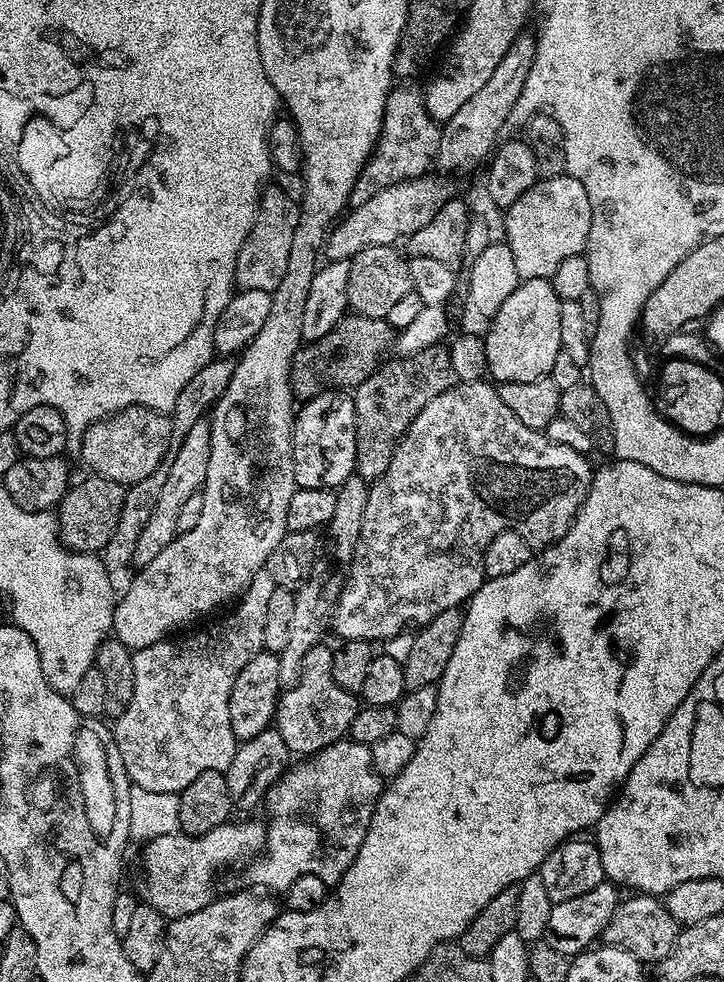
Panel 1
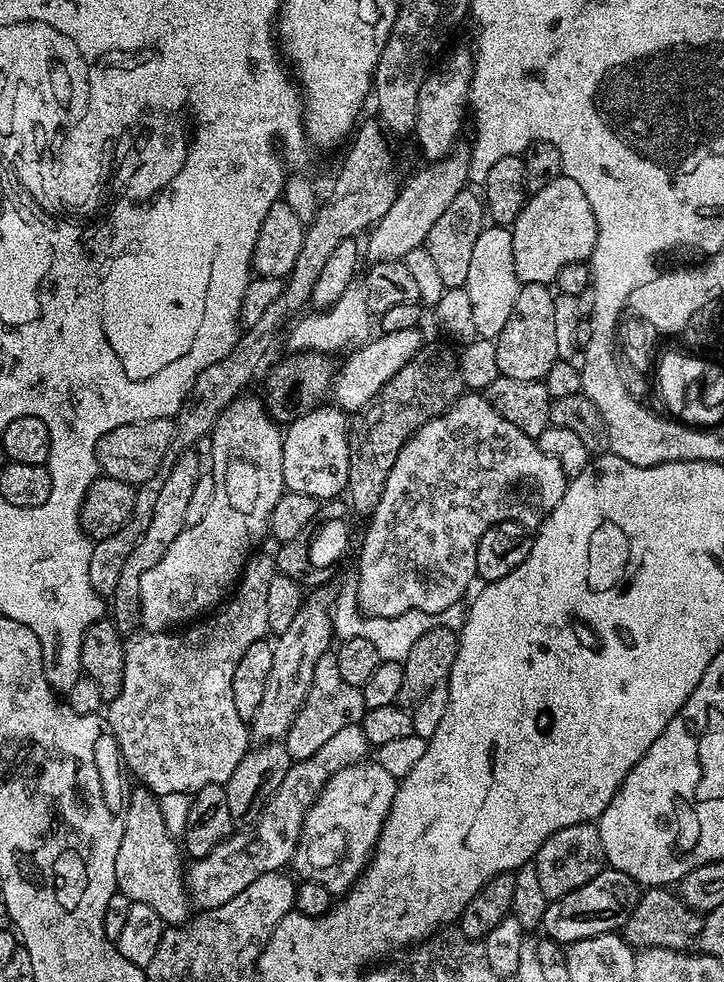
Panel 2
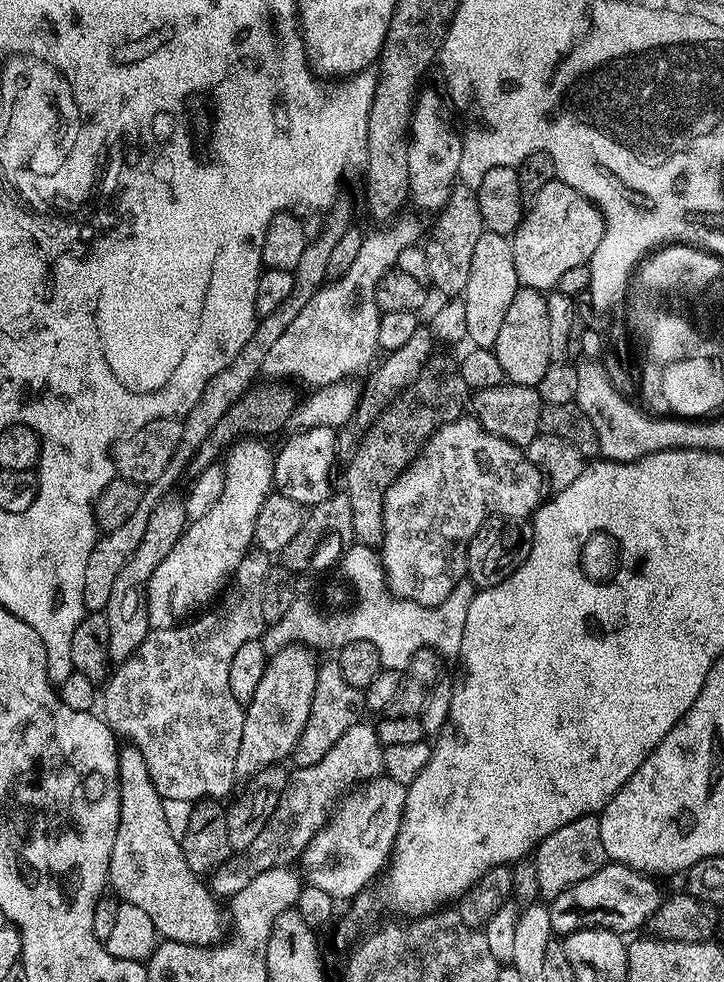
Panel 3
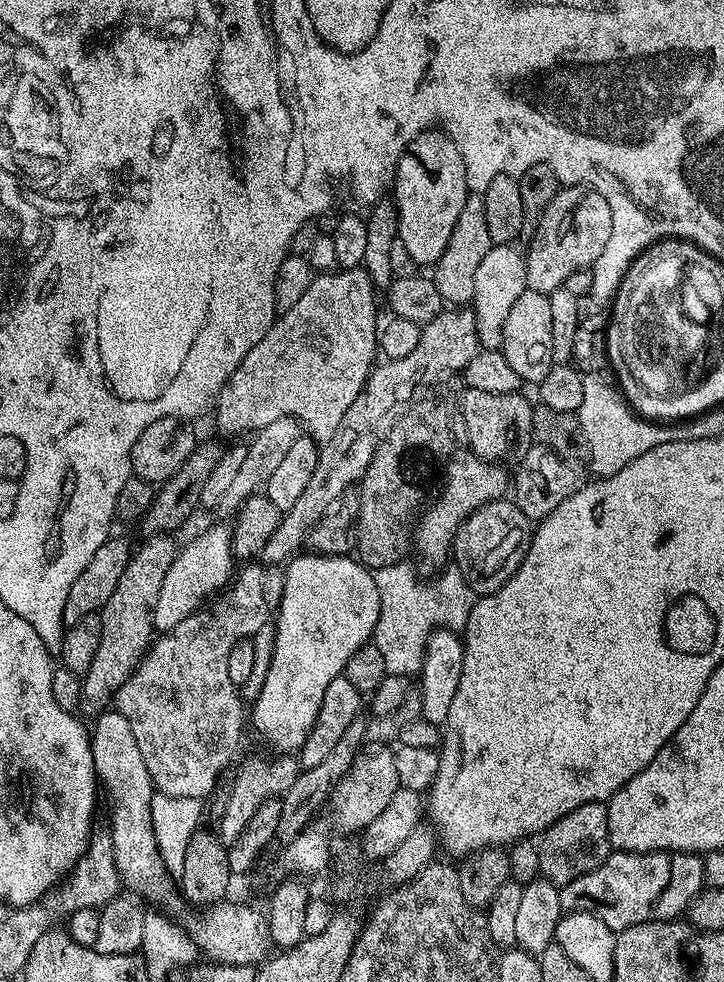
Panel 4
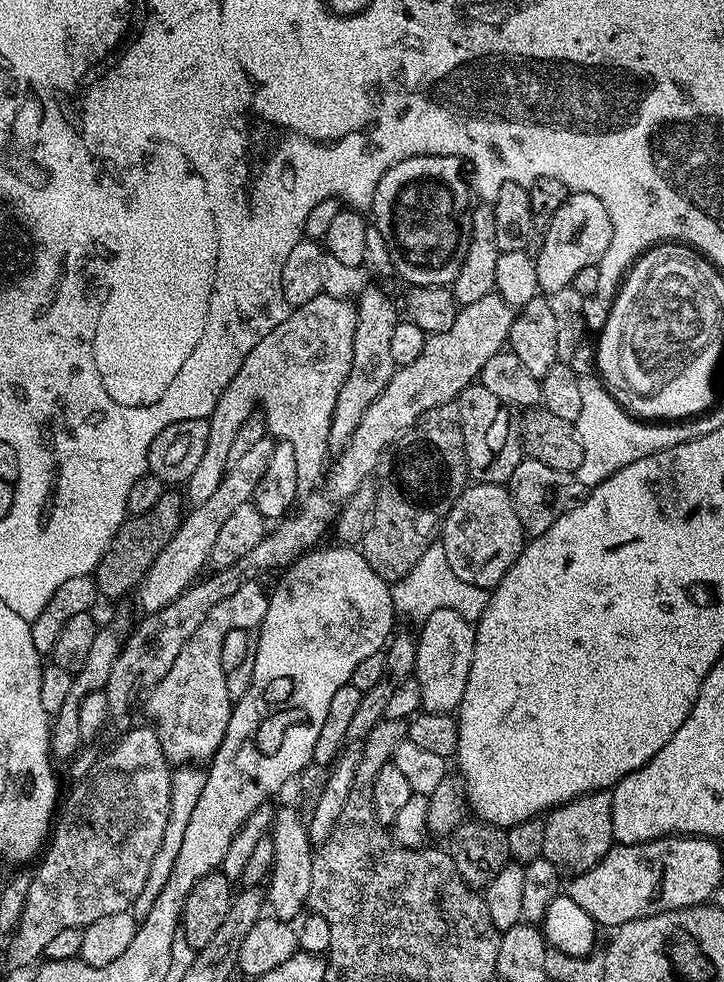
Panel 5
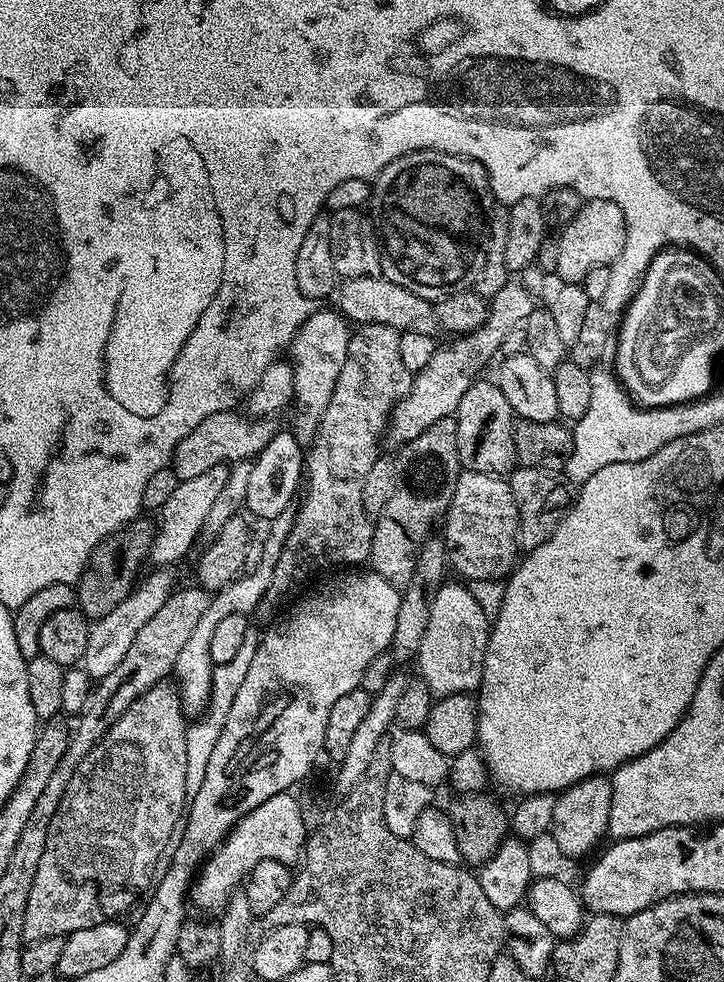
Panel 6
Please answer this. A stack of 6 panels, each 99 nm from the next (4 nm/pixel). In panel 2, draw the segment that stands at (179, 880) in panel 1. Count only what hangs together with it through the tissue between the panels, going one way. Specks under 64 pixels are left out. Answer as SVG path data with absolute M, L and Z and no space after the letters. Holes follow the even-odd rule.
M351 724L338 730L338 734L333 734L318 751L310 754L310 758L293 762L290 770L286 770L286 778L282 778L282 786L278 786L278 790L268 799L249 836L233 834L210 850L210 854L193 859L192 865L187 865L186 883L191 903L195 907L197 904L200 910L217 908L230 902L230 898L242 894L242 890L246 890L254 878L287 869L292 863L292 855L296 853L300 833L304 830L304 815L308 807L318 798L335 772L361 763L368 751L370 745L366 734L359 724Z

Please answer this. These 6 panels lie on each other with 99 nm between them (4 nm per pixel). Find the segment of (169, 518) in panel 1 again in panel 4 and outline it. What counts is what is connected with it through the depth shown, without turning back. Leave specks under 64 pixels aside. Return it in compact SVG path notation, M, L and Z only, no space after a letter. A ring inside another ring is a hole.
M172 534L147 537L143 541L145 544L137 547L128 557L126 570L122 570L122 578L118 578L118 590L110 594L110 602L106 602L106 606L98 613L98 654L94 654L94 663L80 681L79 711L85 712L90 718L96 718L113 707L117 690L132 677L134 669L145 659L153 643L154 606L158 606L158 594L162 594L166 570L170 570L178 551L176 539Z

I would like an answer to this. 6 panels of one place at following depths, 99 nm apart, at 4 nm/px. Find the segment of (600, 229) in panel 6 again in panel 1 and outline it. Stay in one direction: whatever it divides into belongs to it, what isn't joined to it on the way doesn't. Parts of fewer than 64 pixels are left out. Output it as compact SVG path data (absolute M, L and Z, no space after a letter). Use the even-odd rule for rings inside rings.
M563 174L538 179L503 216L502 236L514 258L520 280L549 279L562 261L581 255L588 247L592 217L590 198L586 198L586 186L573 176Z

